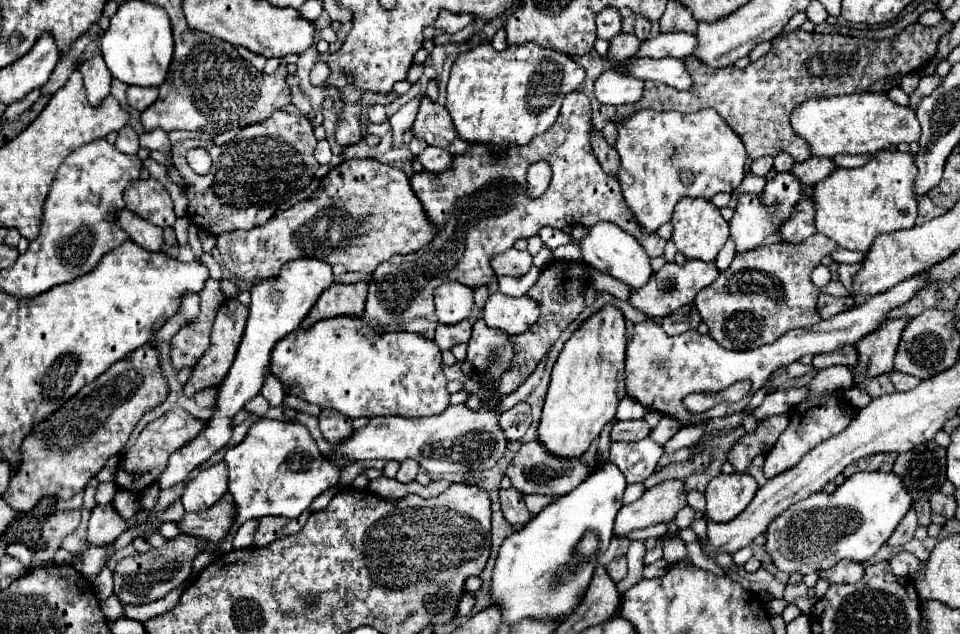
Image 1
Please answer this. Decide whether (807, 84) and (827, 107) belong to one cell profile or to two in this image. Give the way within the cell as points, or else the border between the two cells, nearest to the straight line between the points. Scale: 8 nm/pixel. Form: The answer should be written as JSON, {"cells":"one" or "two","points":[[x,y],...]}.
{"cells":"two","points":[[792,127],[790,122],[792,112],[800,104],[803,104],[808,100],[864,92]]}

